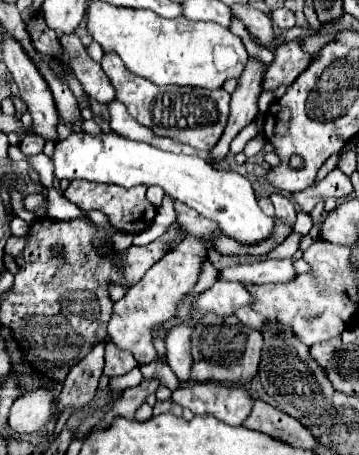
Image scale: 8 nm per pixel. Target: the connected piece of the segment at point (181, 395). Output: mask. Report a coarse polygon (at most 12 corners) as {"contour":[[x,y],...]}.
{"contour":[[195,382],[171,398],[241,426],[253,398],[241,384]]}

